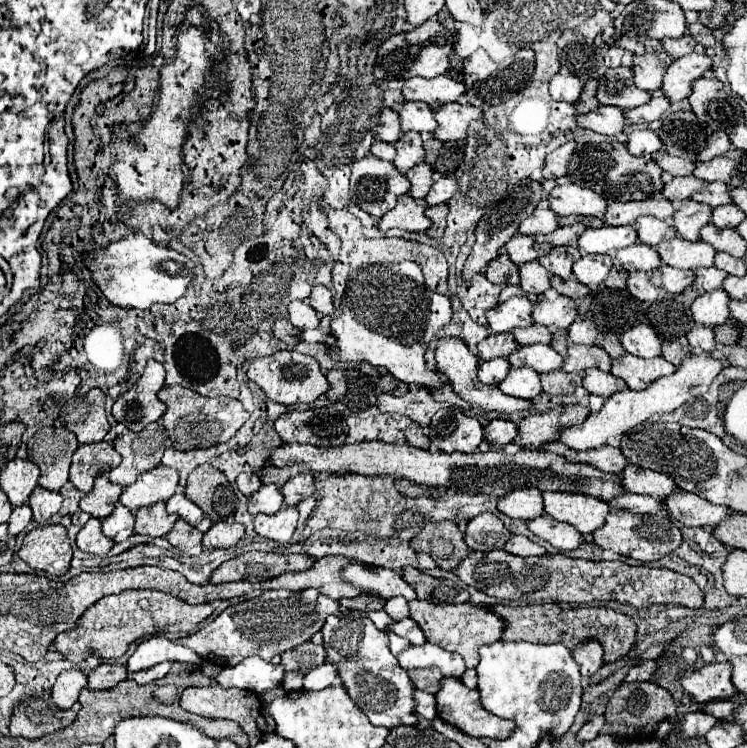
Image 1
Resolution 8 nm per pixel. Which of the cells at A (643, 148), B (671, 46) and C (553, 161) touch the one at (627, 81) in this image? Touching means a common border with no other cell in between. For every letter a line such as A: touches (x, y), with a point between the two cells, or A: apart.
A: apart
B: apart
C: apart

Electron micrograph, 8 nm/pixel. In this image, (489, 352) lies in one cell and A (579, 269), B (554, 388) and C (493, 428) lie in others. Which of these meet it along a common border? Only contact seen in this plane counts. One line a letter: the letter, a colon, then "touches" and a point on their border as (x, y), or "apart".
A: apart
B: apart
C: apart

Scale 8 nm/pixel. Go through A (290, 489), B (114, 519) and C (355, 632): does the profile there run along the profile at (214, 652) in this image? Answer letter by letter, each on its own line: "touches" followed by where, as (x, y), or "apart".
A: apart
B: apart
C: touches (327, 617)

